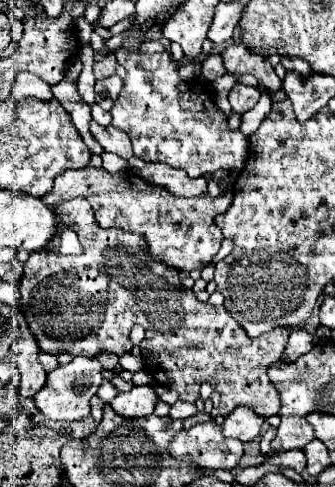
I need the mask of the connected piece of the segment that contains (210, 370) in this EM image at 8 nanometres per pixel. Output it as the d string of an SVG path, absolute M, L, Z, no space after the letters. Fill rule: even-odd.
M74 198L56 206L50 206L56 218L58 232L72 228L82 244L80 256L62 256L58 252L58 236L50 240L46 248L30 254L24 264L24 278L20 282L22 308L30 324L30 330L42 352L48 354L72 354L72 356L98 356L100 352L112 352L122 356L132 350L130 330L140 324L146 336L140 344L144 362L150 372L160 372L160 386L174 388L182 402L194 404L200 396L200 386L208 382L220 392L218 412L230 414L238 406L250 406L258 416L268 420L280 410L280 394L270 382L266 370L280 360L286 348L288 328L274 328L258 338L248 338L246 332L222 306L210 306L198 302L194 292L180 284L180 272L166 268L158 260L150 260L146 240L126 230L104 230L94 218L94 210L88 200ZM74 264L90 264L92 278L110 278L110 290L106 292L106 308L98 316L98 324L86 324L86 308L74 308L70 300L62 300L58 292L58 276Z

